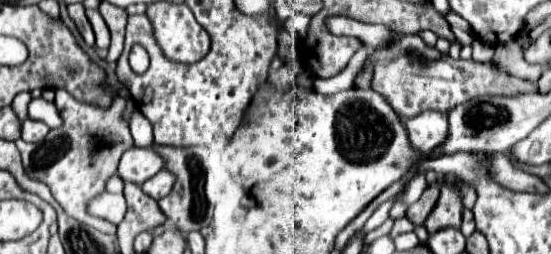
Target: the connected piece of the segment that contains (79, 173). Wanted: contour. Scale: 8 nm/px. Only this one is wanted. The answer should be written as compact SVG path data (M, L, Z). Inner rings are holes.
M56 90L54 104L58 106L58 112L64 118L62 130L50 130L50 134L46 136L46 142L40 142L40 144L28 144L22 140L16 140L24 170L32 180L44 182L52 190L52 196L60 202L60 206L68 216L76 218L82 224L94 226L100 232L116 236L116 226L102 218L90 216L86 212L86 204L92 196L104 190L106 178L114 174L122 152L126 152L130 144L134 144L128 124L122 120L126 100L118 96L110 104L110 108L98 108L94 104L76 100L66 90ZM104 146L112 146L112 150L102 150Z

